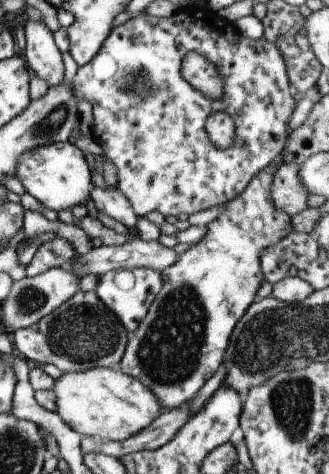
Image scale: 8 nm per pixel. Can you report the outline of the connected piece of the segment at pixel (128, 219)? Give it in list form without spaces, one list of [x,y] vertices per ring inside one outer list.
[[[94,185],[89,196],[99,211],[123,224],[131,230],[132,234],[135,233],[139,217],[135,214],[129,200],[117,187],[113,187],[111,190],[111,188],[100,188]]]

